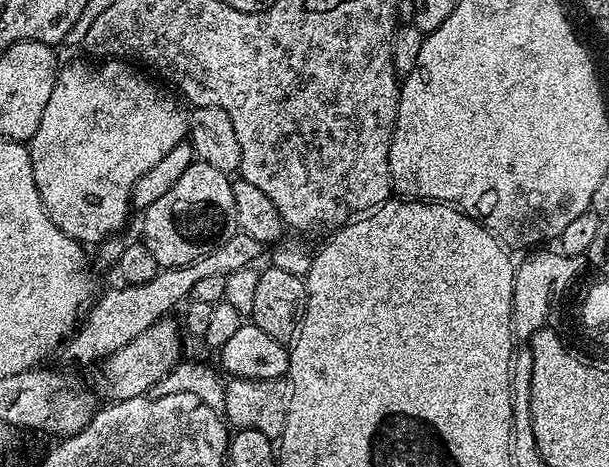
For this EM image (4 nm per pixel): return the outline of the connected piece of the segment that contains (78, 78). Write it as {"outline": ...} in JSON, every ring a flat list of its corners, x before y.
{"outline":[[129,61,99,62,102,62,99,66,70,62,59,69,56,88,52,88,48,108,44,108,40,128,36,128,28,143,36,188,52,224,83,244,101,244,117,235,114,233,125,224,126,213,131,213,130,193,136,180,188,134,187,111,182,111,183,103,173,93,165,94,156,83,137,74]]}

